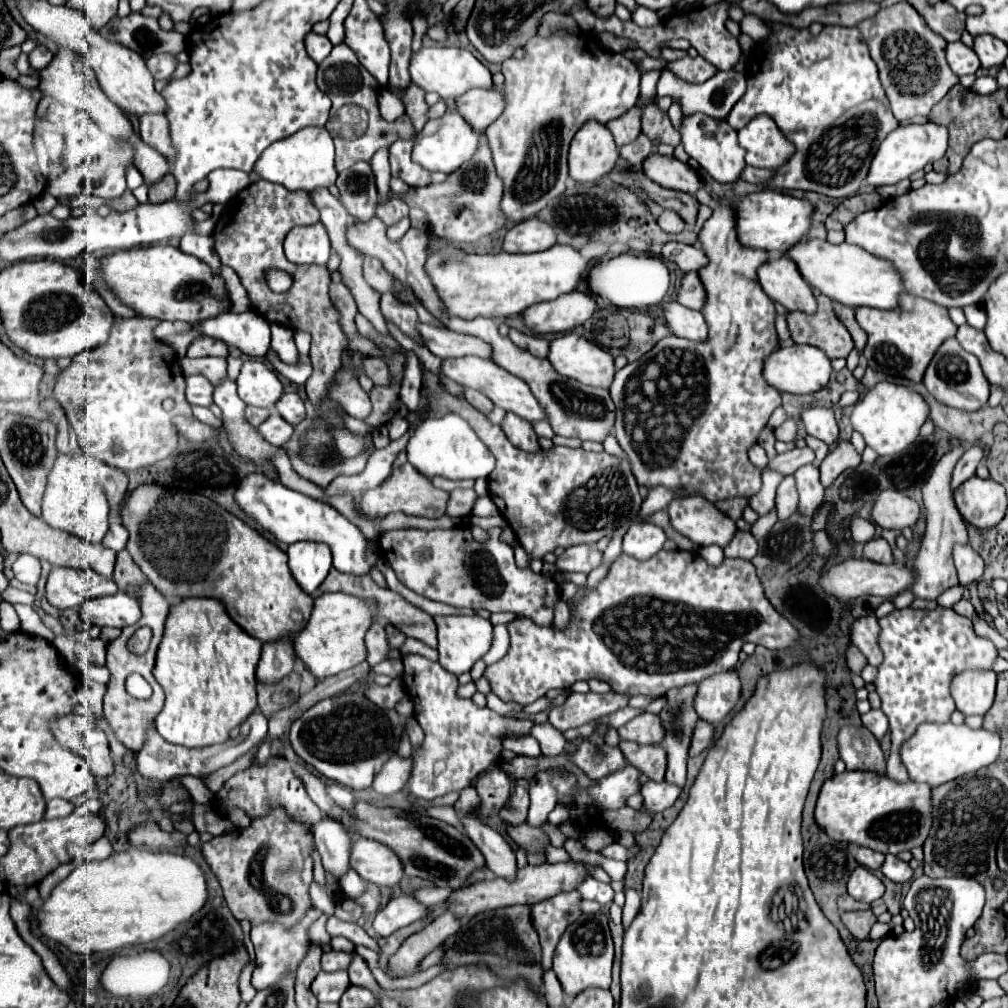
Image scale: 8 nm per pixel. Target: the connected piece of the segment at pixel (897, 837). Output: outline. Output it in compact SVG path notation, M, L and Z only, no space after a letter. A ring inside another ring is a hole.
M854 770L834 774L824 782L816 812L816 822L826 830L832 840L854 842L878 850L882 854L900 854L922 846L932 828L932 788L928 784L896 782L888 774Z

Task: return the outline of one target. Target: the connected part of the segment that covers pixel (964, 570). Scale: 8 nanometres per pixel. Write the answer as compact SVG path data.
M970 542L956 544L952 554L954 554L954 566L958 570L960 584L972 584L972 582L980 580L980 576L984 574L984 560L970 546Z

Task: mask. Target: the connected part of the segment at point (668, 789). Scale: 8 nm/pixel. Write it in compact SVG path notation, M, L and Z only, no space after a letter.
M646 782L642 786L642 796L644 796L644 806L650 812L662 812L666 808L670 808L678 796L680 796L682 788L680 786L672 786L670 782Z

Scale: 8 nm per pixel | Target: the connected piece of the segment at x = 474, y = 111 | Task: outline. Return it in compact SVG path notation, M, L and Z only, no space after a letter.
M498 88L468 90L456 100L456 110L464 116L474 130L484 132L504 112L504 94Z

